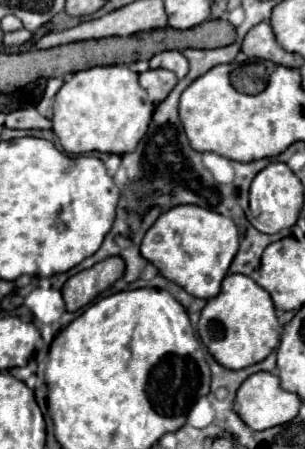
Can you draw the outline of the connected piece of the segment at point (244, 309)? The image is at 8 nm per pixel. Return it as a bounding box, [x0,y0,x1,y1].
[198,273,282,369]

